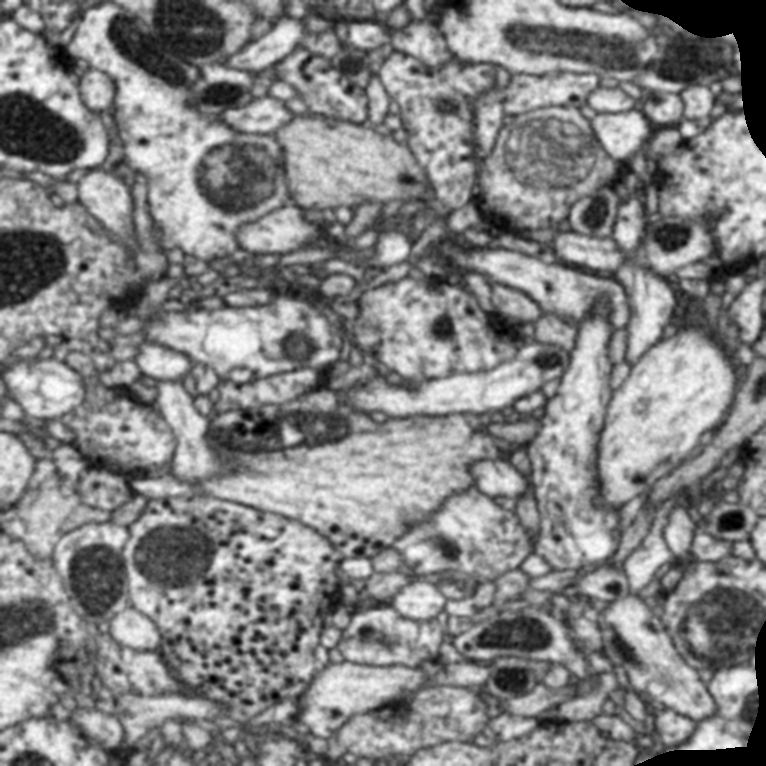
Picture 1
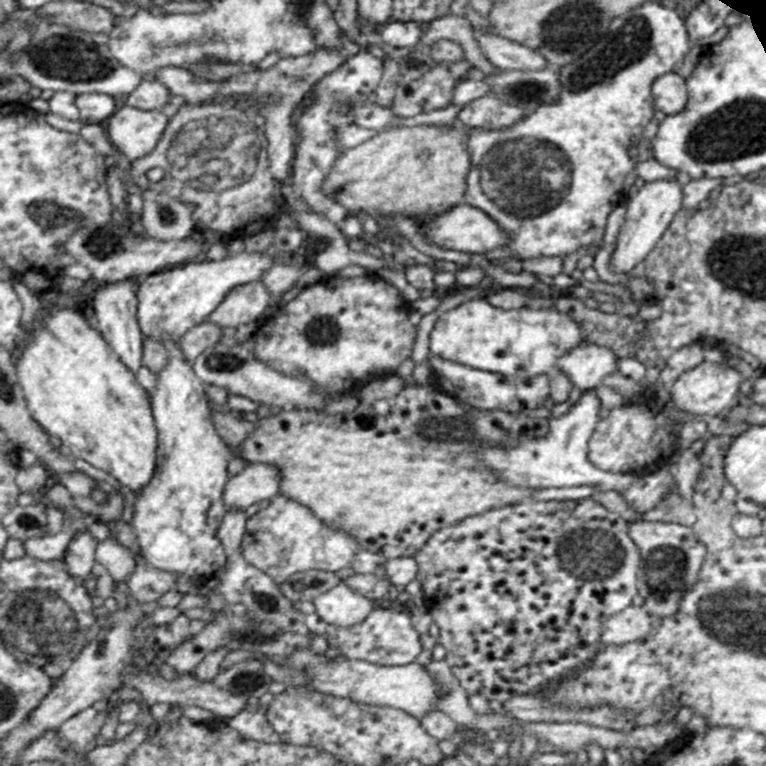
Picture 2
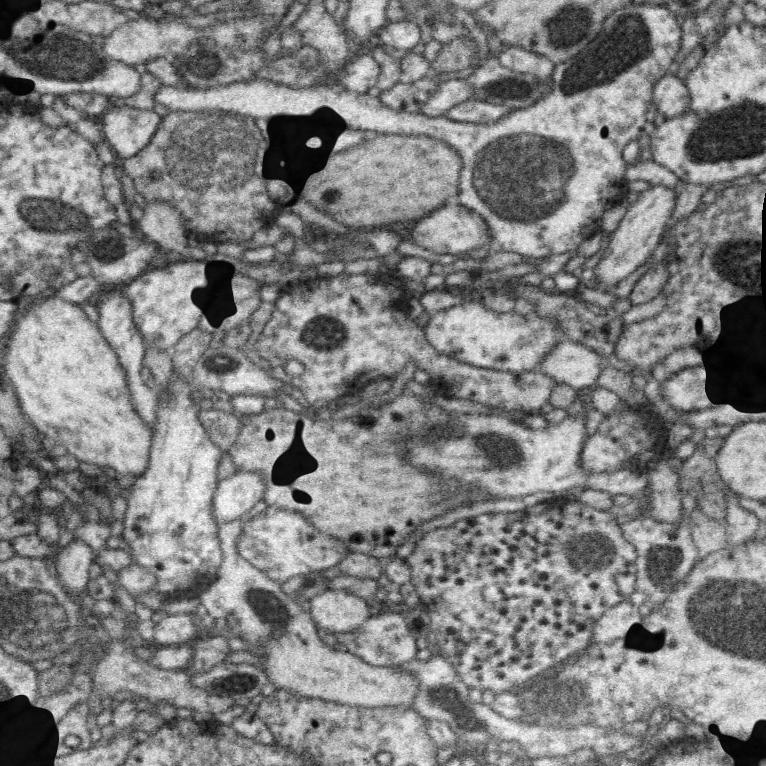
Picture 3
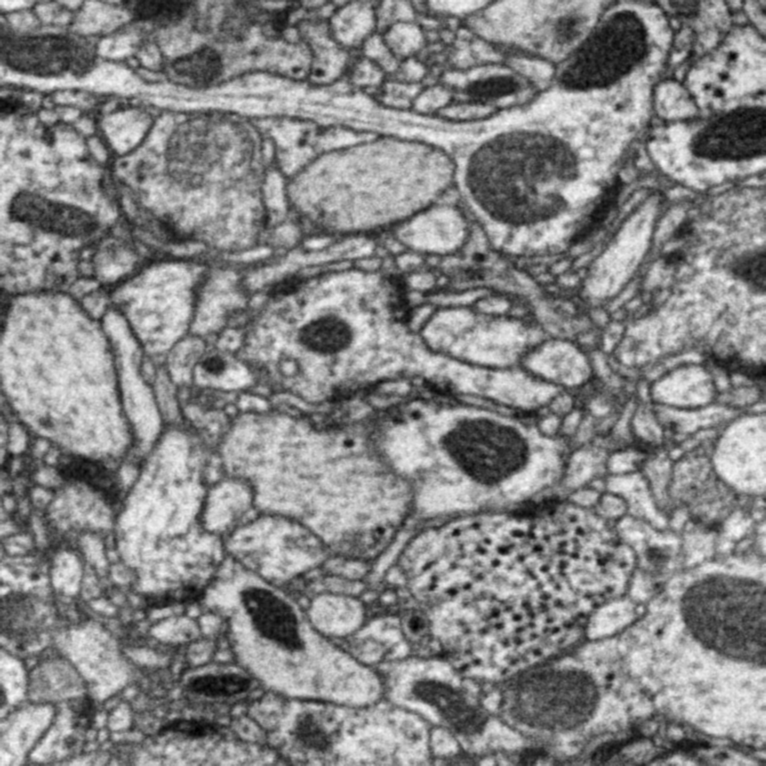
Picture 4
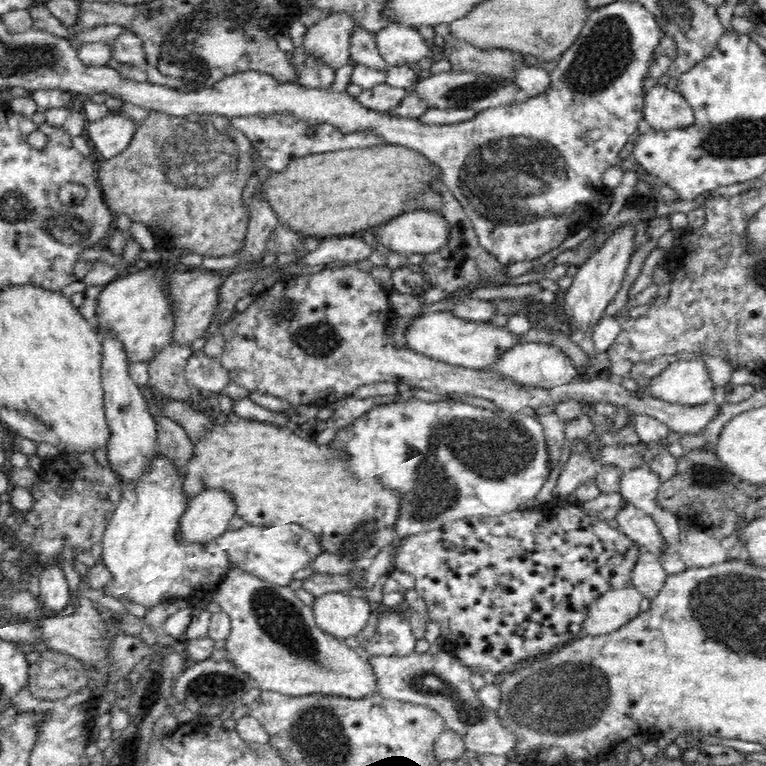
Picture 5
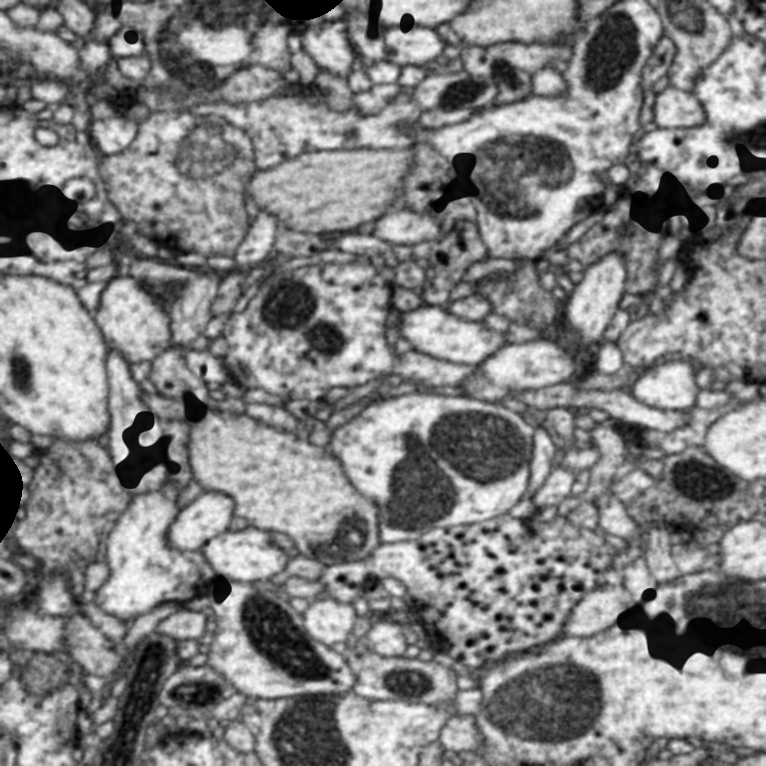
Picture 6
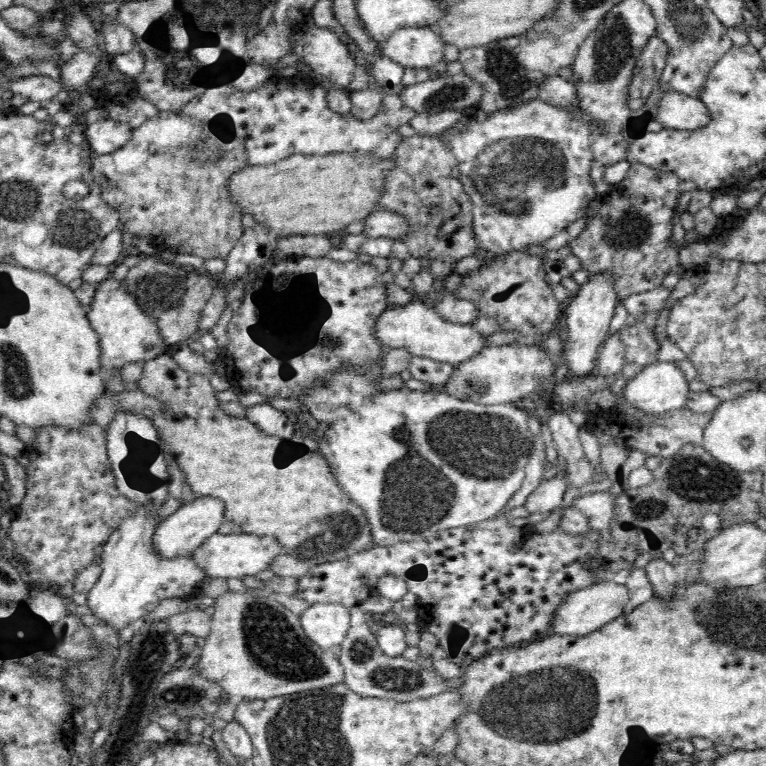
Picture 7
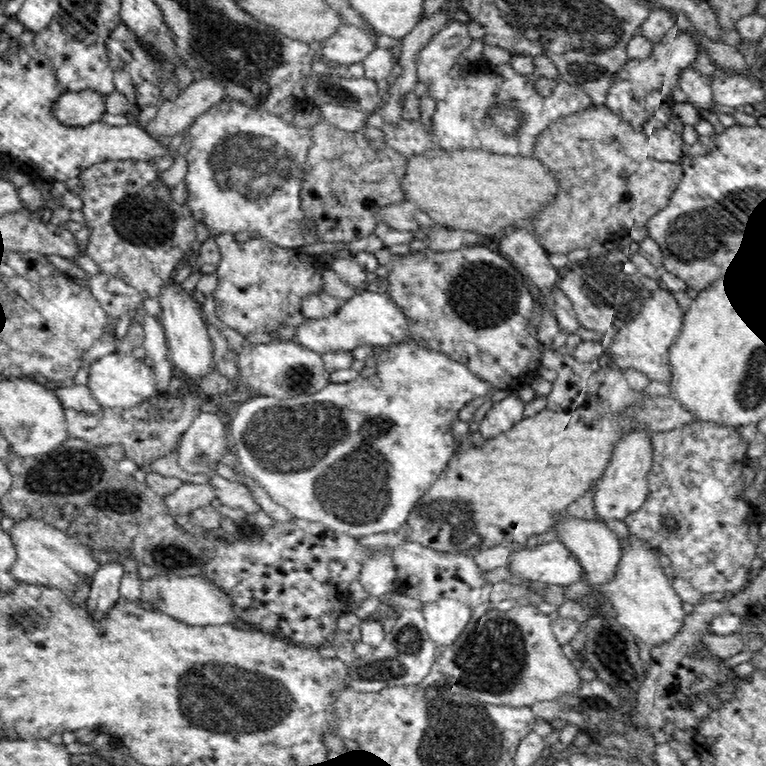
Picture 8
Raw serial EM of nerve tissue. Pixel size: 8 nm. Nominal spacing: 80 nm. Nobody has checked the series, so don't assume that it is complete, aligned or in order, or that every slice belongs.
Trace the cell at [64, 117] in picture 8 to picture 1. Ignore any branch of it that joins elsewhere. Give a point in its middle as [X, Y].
[97, 89]

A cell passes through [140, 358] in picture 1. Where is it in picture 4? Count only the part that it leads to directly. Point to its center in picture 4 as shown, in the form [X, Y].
[561, 361]

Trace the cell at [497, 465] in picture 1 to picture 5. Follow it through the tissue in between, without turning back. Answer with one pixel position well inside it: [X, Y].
[207, 516]

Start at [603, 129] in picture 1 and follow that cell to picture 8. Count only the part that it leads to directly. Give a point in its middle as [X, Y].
[663, 145]

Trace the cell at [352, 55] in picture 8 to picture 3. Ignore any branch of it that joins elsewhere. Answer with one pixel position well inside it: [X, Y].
[406, 36]

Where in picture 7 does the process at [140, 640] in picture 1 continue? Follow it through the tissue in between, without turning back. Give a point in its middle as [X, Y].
[584, 612]

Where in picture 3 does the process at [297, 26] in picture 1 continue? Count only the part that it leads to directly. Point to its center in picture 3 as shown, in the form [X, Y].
[513, 57]

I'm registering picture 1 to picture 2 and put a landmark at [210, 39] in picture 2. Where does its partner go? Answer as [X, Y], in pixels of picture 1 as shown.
[555, 39]

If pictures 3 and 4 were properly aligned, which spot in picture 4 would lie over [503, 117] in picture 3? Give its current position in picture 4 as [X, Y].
[503, 117]

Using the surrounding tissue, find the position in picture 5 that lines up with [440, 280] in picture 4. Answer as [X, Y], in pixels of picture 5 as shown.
[432, 283]

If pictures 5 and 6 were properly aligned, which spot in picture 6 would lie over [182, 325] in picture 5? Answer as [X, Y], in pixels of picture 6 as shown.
[190, 322]

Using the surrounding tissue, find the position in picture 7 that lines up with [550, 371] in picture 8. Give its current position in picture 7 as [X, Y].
[217, 379]

